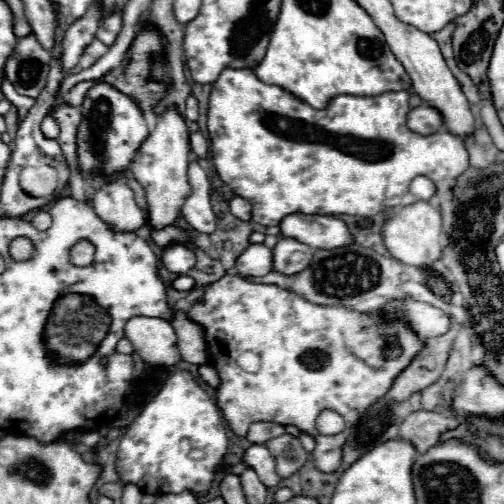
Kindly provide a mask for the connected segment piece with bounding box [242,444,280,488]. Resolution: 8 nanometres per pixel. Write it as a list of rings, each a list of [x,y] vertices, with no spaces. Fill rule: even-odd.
[[[252,444],[244,452],[242,462],[260,476],[260,482],[264,486],[268,488],[278,486],[280,476],[276,474],[276,460],[272,460],[272,454],[268,452],[268,448],[264,448],[264,444]]]

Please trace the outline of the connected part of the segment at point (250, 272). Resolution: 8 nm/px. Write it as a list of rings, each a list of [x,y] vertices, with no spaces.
[[[250,244],[236,260],[234,270],[244,278],[268,274],[272,270],[272,250],[264,244]]]

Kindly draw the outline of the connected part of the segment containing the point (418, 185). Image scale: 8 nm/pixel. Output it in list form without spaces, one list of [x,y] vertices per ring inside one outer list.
[[[426,176],[416,178],[416,180],[412,182],[410,190],[412,190],[412,194],[414,194],[416,198],[422,198],[422,200],[430,200],[430,198],[436,194],[436,186],[434,186],[432,180],[428,180]]]

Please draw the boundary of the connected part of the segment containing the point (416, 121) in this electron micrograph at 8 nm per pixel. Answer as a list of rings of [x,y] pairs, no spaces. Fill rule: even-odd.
[[[418,106],[418,108],[412,108],[408,112],[408,128],[420,136],[428,136],[428,134],[434,134],[442,128],[442,116],[438,110],[430,108],[430,106]]]

